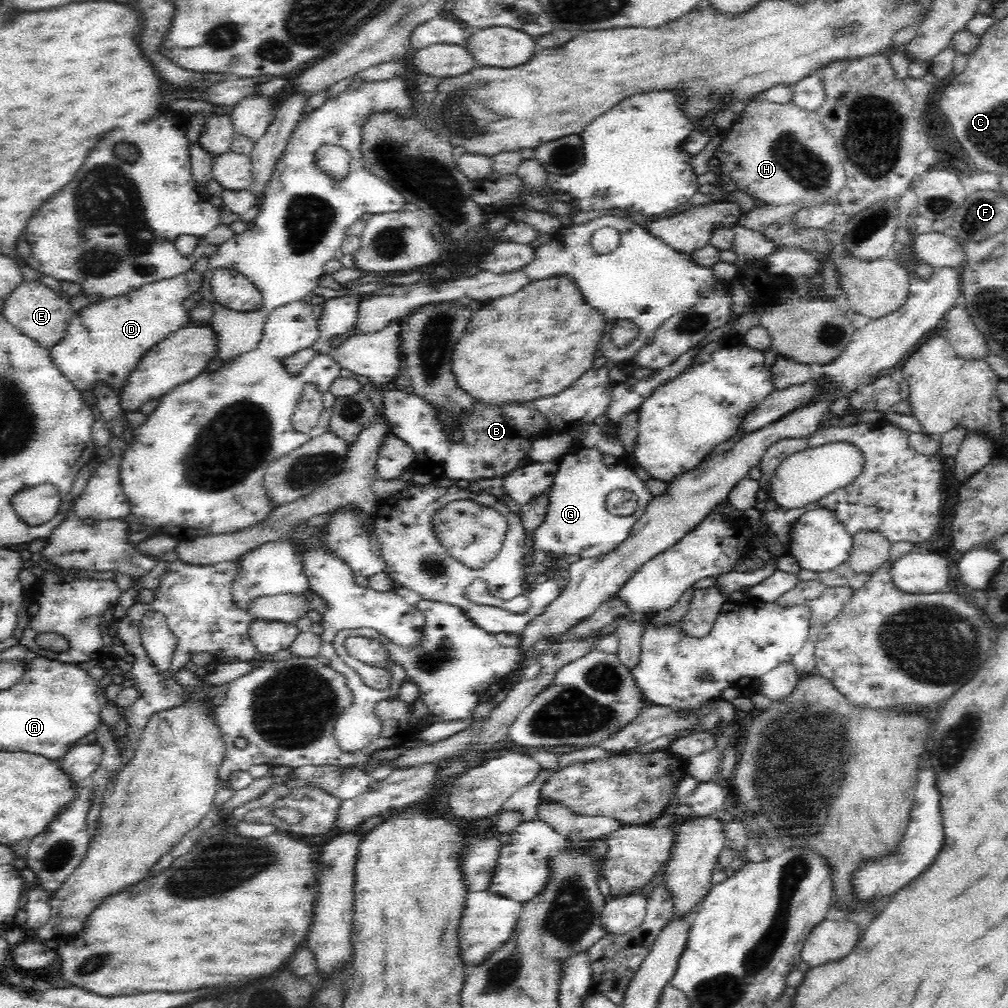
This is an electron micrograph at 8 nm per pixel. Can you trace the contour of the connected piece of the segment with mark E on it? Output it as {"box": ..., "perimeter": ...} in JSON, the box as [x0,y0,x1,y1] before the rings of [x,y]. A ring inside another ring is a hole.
{"box":[3,280,75,349],"perimeter":[[[23,280],[18,288],[6,296],[3,313],[6,320],[21,334],[36,341],[41,347],[51,349],[67,336],[67,328],[75,308],[74,302],[66,301],[61,294],[43,283]]]}

